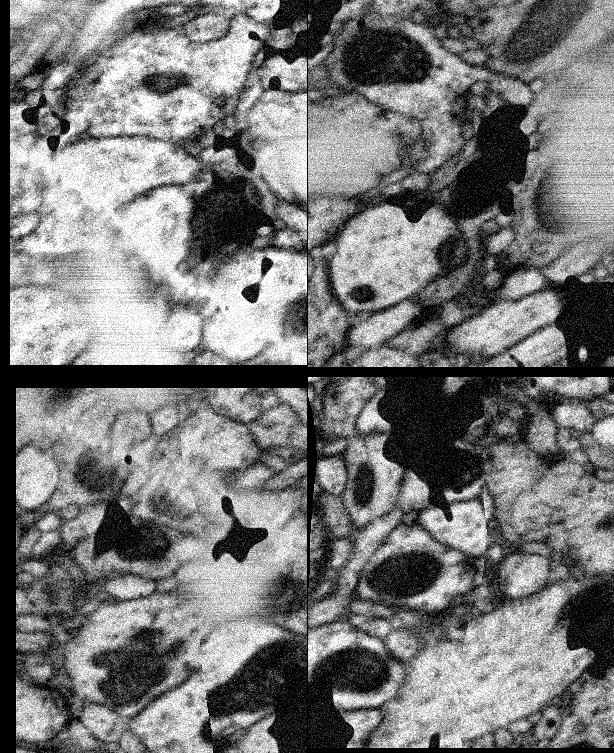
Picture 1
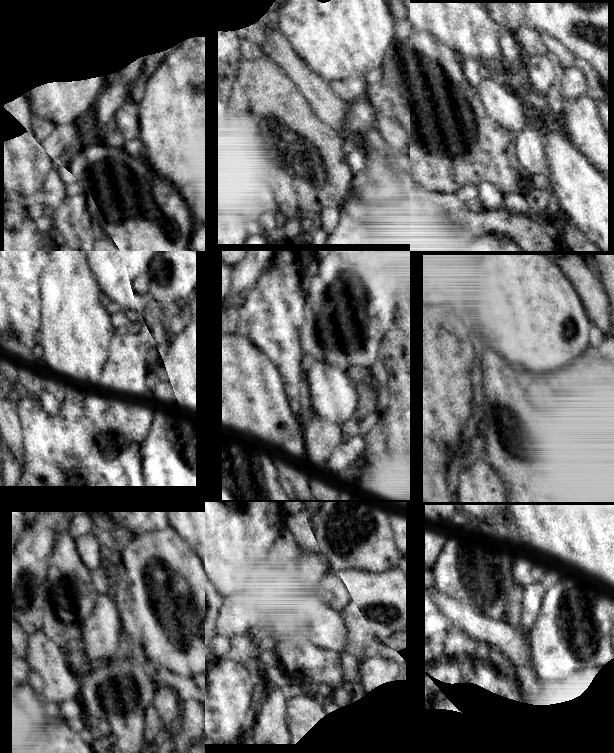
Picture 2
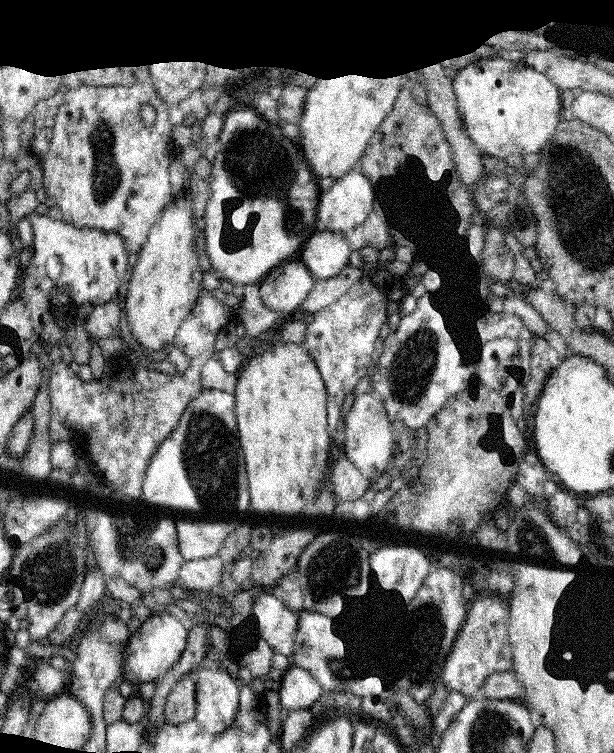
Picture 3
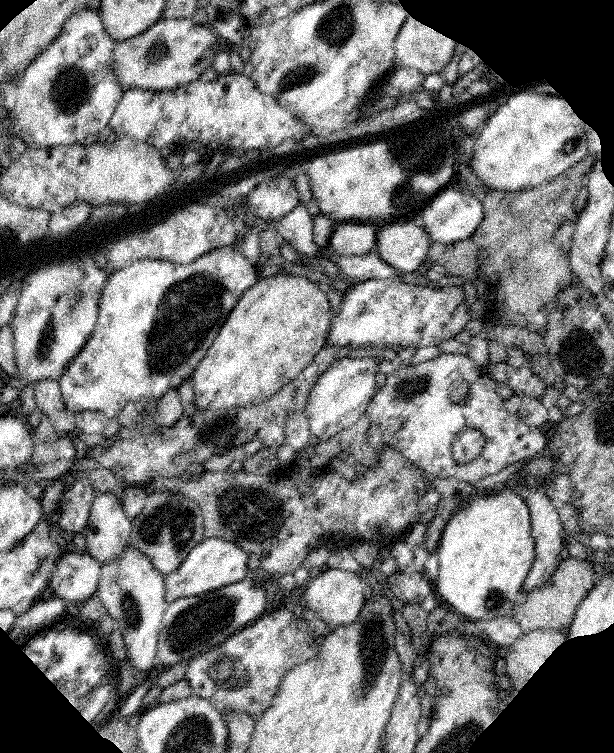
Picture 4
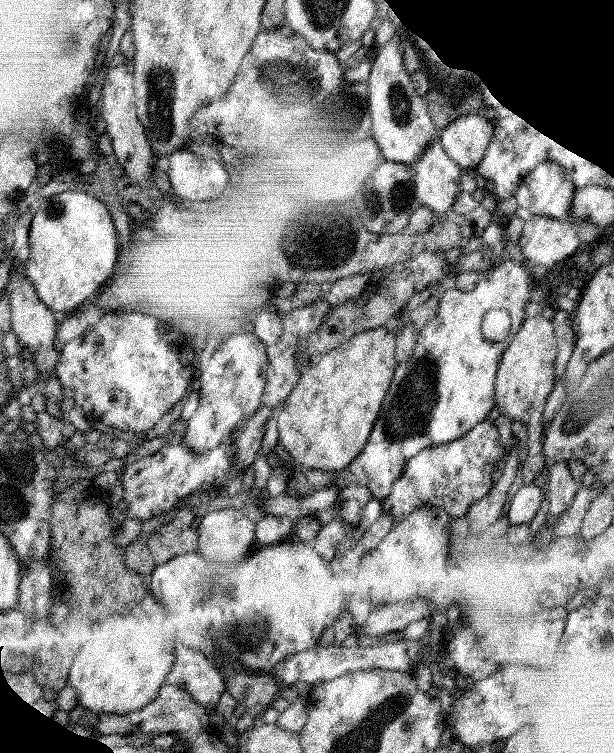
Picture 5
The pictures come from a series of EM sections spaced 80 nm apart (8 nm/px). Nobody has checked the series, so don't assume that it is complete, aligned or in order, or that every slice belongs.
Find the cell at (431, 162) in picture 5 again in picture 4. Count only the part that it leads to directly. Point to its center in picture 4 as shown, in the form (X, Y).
(108, 536)

